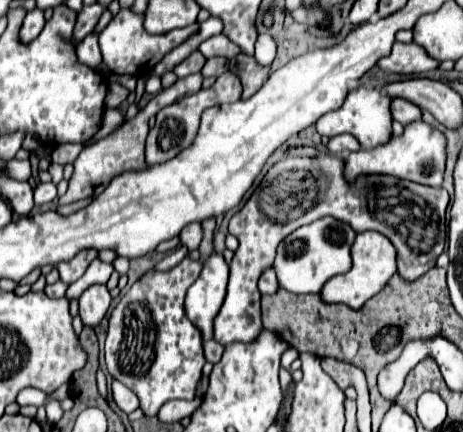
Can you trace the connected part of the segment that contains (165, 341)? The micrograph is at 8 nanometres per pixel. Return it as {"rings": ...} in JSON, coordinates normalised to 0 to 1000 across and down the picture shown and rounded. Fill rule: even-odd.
{"rings":[[[445,505],[436,516],[434,595],[419,606],[397,597],[363,630],[315,630],[242,718],[238,759],[229,778],[229,847],[242,875],[285,898],[302,921],[302,944],[315,963],[333,963],[363,926],[415,926],[428,880],[436,870],[441,815],[428,759],[410,750],[397,727],[397,685],[415,653],[432,639],[441,602],[464,581],[462,528],[467,509]]]}

